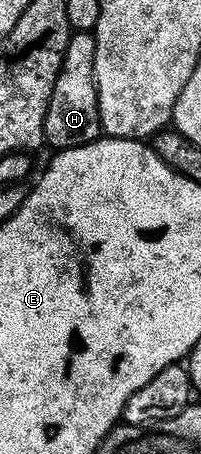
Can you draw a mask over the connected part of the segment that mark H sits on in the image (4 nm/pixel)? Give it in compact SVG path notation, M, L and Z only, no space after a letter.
M74 32L71 33L68 40L68 48L64 48L64 60L60 64L60 72L56 76L56 85L52 88L52 100L48 100L48 112L44 116L44 132L46 133L44 142L47 147L51 146L51 151L57 152L67 150L69 146L79 146L80 144L88 144L95 142L97 138L103 137L102 125L100 124L100 104L98 103L98 89L96 88L96 76L94 75L94 65L96 64L96 40L93 33L90 32Z

